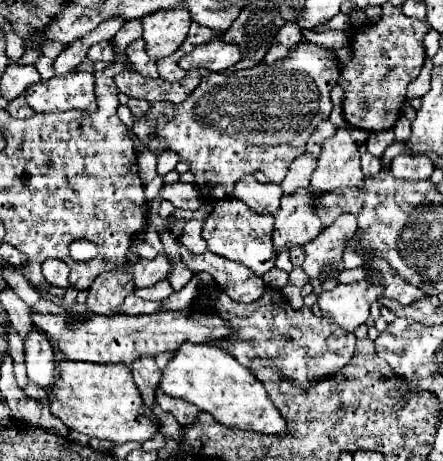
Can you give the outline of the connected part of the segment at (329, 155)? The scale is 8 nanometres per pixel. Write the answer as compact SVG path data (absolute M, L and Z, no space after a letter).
M339 128L333 138L327 138L311 176L311 188L331 192L339 186L363 186L363 172L359 166L357 142L349 136L347 128Z

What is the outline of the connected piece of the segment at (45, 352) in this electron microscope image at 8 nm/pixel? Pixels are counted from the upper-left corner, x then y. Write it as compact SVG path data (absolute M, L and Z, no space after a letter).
M33 326L27 332L25 338L25 366L27 366L27 378L37 382L43 388L51 386L51 380L55 380L55 354L51 350L49 338L43 336L43 330Z

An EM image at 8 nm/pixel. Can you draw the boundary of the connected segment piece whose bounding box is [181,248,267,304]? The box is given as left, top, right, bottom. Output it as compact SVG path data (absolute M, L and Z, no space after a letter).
M181 248L181 256L183 256L183 264L189 270L211 274L219 284L219 288L235 302L243 302L243 304L257 302L259 296L263 296L267 290L263 278L255 276L243 264L223 260L223 256L215 256L215 254L191 256L189 252L183 252L183 248Z

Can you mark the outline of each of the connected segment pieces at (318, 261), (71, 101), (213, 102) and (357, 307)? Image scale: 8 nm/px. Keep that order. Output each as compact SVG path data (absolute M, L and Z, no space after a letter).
M351 214L339 216L331 226L303 246L305 262L303 270L309 278L331 280L343 272L345 242L357 232L357 220Z
M69 72L51 80L41 80L25 90L27 104L37 114L85 110L95 112L95 78L89 72Z
M309 42L295 46L287 58L275 64L257 64L249 70L237 70L233 74L209 72L201 84L187 96L183 104L153 104L151 118L157 122L157 136L169 142L169 150L177 152L181 160L191 162L191 172L201 194L215 202L233 196L235 182L243 174L257 170L265 172L271 182L281 184L289 164L305 154L305 144L321 120L327 120L333 108L331 88L339 80L339 68L335 52L319 48Z
M367 280L339 284L329 292L321 292L317 304L321 314L333 318L345 332L353 332L369 318L371 304L383 294L383 286L373 286Z

